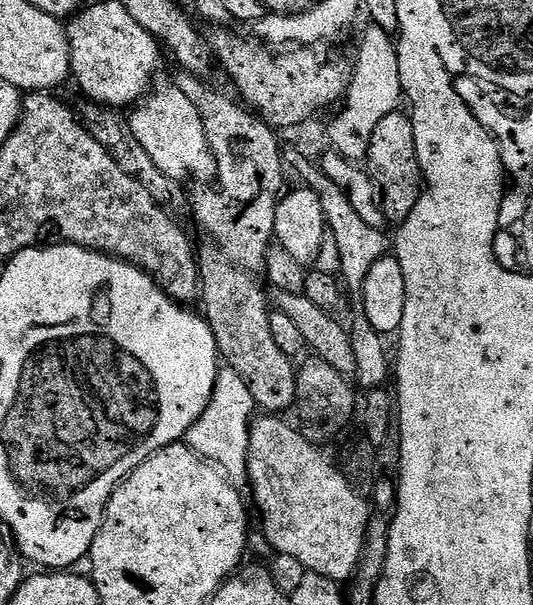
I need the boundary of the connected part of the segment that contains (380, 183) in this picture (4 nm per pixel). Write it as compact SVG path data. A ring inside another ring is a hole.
M395 112L379 121L378 128L374 129L370 139L366 170L380 190L386 222L388 224L404 222L406 216L414 212L414 204L418 204L422 193L422 175L414 144L414 128L407 113Z

